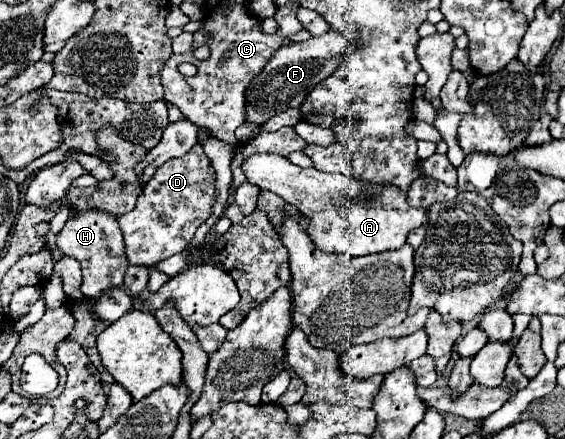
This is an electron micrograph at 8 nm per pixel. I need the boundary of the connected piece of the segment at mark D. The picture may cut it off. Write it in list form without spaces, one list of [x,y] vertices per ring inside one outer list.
[[[194,146],[186,156],[164,162],[146,182],[134,210],[126,212],[118,222],[126,242],[126,256],[130,264],[150,266],[182,252],[192,240],[198,226],[210,216],[214,194],[214,168],[206,158],[202,146]]]

